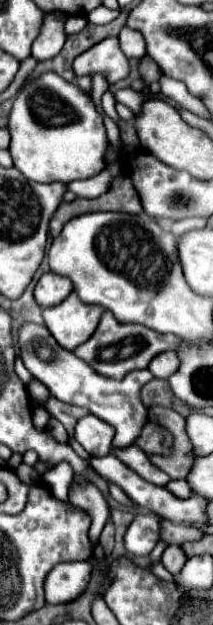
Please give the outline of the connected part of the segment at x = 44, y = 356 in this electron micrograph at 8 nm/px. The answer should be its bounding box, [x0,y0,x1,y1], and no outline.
[19,324,153,448]

